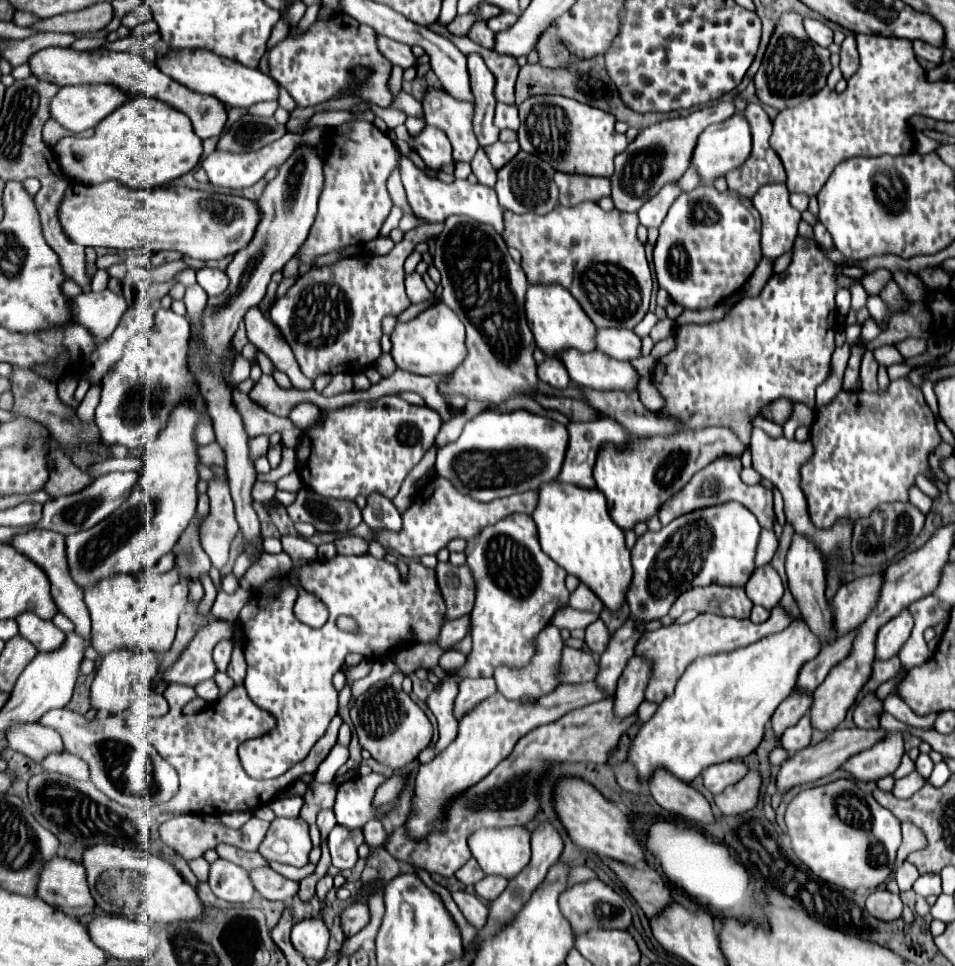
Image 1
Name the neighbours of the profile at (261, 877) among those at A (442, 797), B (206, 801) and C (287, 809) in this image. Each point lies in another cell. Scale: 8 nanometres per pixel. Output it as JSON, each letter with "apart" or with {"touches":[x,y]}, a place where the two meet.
{"A":"apart","B":"apart","C":"apart"}

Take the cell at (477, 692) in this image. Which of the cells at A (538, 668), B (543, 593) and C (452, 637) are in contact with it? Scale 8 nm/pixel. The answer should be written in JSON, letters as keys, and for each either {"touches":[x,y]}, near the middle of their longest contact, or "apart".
{"A":{"touches":[495,683]},"B":{"touches":[478,677]},"C":"apart"}

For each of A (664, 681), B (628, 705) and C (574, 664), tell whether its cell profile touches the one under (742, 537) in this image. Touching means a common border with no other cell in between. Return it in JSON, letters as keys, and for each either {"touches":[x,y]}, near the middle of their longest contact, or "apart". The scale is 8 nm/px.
{"A":{"touches":[638,640]},"B":{"touches":[621,674]},"C":{"touches":[598,669]}}

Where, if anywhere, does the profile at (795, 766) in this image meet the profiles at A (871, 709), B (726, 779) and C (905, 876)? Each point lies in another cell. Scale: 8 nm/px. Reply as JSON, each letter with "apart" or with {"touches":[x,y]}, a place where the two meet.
{"A":{"touches":[867,728]},"B":"apart","C":"apart"}

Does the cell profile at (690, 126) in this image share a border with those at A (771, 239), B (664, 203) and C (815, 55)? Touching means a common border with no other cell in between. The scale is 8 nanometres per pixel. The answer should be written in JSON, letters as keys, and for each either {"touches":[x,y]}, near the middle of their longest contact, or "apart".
{"A":"apart","B":{"touches":[657,193]},"C":"apart"}

